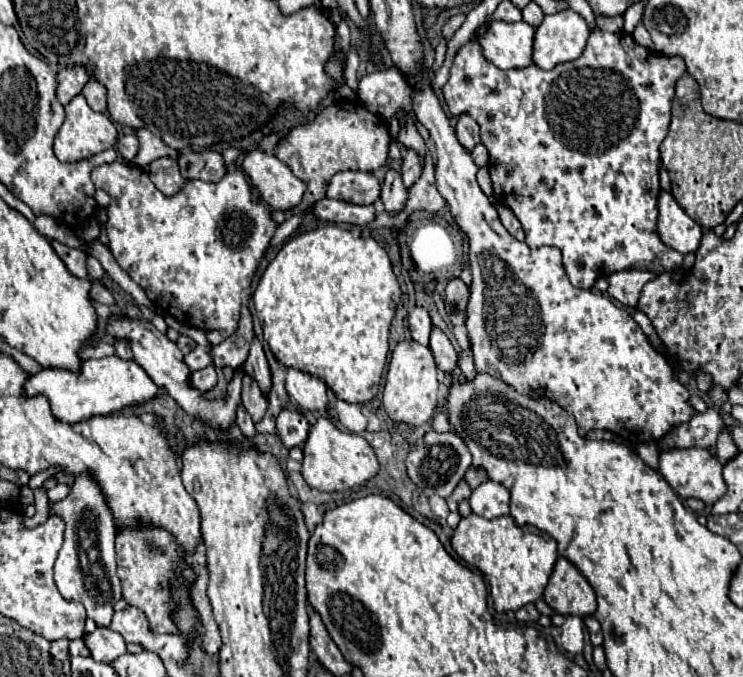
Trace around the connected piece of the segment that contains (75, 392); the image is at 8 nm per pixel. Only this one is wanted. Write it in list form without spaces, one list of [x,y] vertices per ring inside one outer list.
[[[115,355],[103,359],[87,359],[81,363],[79,371],[43,369],[35,375],[29,375],[23,385],[23,393],[27,397],[45,395],[53,417],[67,425],[91,419],[95,415],[109,415],[135,403],[147,403],[155,399],[157,389],[159,387],[149,379],[143,367],[139,367],[133,359],[123,361]]]

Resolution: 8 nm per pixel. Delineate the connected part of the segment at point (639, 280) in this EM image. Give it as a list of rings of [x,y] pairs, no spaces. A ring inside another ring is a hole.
[[[629,269],[629,271],[617,271],[609,275],[609,297],[617,299],[619,303],[627,307],[635,307],[641,295],[641,289],[651,277],[657,277],[657,273],[651,271],[639,271],[639,269]]]

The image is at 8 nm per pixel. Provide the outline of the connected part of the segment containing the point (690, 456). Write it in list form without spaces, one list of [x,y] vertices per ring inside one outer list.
[[[673,449],[673,451],[661,451],[659,455],[659,473],[665,477],[665,481],[685,499],[695,497],[701,499],[705,505],[713,505],[727,493],[727,485],[723,485],[723,475],[721,475],[723,465],[719,459],[711,453],[709,449]]]

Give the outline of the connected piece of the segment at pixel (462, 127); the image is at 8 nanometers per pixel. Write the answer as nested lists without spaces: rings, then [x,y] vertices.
[[[463,113],[463,115],[459,115],[457,117],[457,137],[459,137],[459,143],[467,149],[467,151],[471,151],[481,139],[479,139],[479,125],[475,123],[475,119],[473,117],[469,117],[467,113]]]

